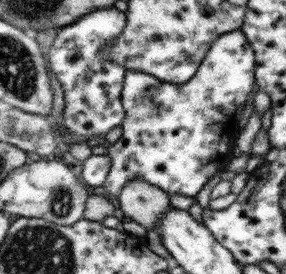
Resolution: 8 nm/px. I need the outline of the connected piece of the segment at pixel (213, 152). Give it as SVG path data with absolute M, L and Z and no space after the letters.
M236 29L220 35L212 42L195 77L188 83L174 85L140 71L126 71L121 91L124 106L122 137L108 147L111 168L106 181L102 183L108 195L120 195L126 182L140 177L170 195L181 193L194 198L210 177L227 170L234 158L233 144L243 129L245 114L253 99L250 93L255 83L255 68L254 50L244 32Z

